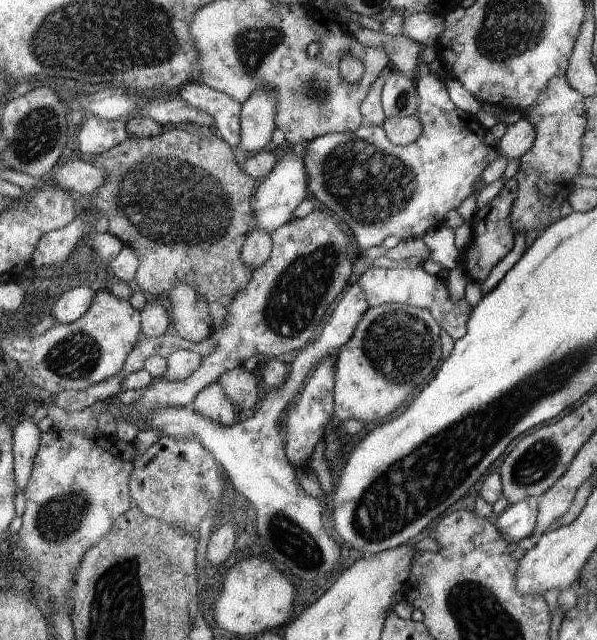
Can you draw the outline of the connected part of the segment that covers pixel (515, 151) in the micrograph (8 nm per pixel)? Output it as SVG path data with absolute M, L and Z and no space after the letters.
M518 121L513 125L507 125L506 134L498 144L500 154L509 161L521 159L534 145L536 129L529 122Z

